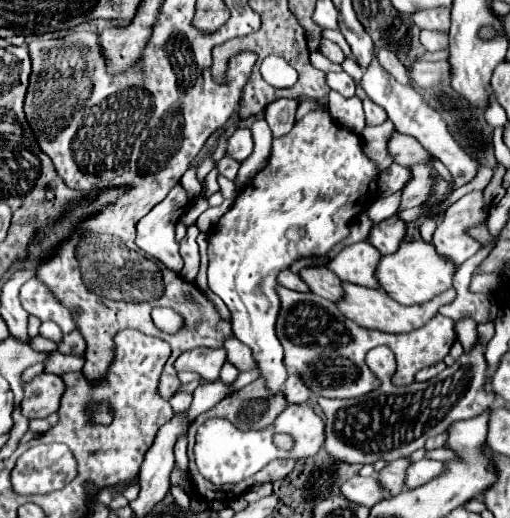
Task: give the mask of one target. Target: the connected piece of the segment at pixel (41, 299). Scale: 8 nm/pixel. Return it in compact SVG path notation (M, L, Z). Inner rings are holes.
M31 279L21 287L21 303L29 315L39 317L41 321L55 321L63 333L71 333L77 329L73 311L65 307L55 297L55 293L39 279Z

